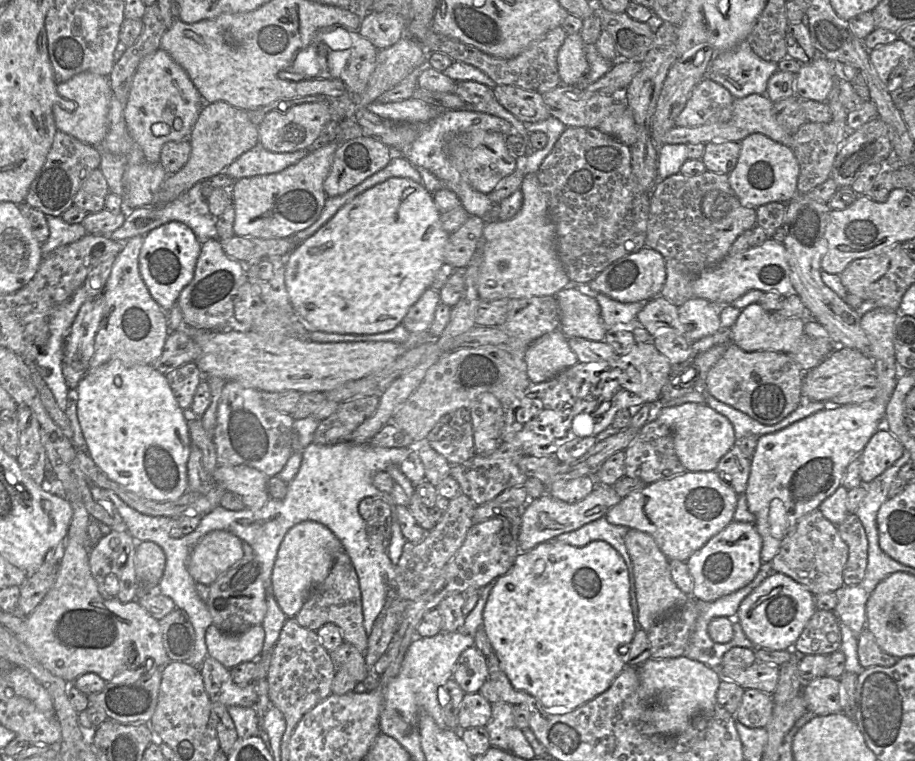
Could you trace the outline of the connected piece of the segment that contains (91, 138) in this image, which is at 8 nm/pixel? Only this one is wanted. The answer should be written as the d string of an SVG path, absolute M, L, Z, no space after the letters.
M82 72L65 82L58 83L56 92L52 112L57 130L94 147L100 146L109 127L108 113L112 97L109 77Z

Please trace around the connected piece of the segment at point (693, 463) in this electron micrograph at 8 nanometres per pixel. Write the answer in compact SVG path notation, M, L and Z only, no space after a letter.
M684 403L663 407L656 419L672 432L676 454L687 471L713 471L722 456L736 443L731 422L706 404Z

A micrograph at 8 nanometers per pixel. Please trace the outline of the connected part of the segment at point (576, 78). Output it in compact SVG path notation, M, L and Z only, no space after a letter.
M580 33L567 35L565 38L557 56L561 85L575 86L588 73L585 45Z

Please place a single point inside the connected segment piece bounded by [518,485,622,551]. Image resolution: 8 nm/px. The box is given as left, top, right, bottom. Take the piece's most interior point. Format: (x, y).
(543, 519)

